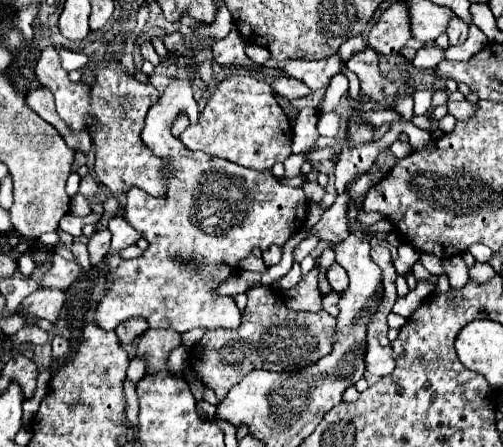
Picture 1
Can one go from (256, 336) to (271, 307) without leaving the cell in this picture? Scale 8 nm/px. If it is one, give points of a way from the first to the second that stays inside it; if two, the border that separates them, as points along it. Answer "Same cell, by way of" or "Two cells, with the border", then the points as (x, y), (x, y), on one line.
Same cell, by way of (260, 321)

